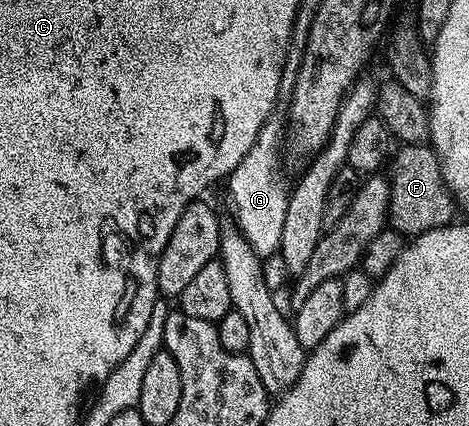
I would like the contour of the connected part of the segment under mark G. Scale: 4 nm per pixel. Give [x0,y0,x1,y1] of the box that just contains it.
[226,47,303,258]

